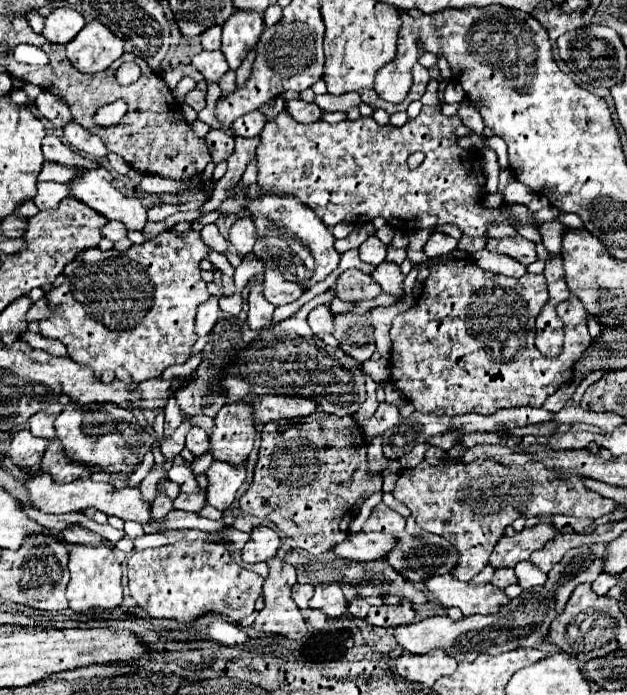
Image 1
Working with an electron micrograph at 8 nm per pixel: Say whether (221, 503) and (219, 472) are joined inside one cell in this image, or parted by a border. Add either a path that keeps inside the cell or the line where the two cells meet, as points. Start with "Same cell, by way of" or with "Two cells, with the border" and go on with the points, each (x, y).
Same cell, by way of (217, 487)

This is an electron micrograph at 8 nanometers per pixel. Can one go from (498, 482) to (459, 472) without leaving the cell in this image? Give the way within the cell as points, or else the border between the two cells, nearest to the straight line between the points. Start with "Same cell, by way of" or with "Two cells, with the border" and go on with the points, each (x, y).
Same cell, by way of (475, 483)

